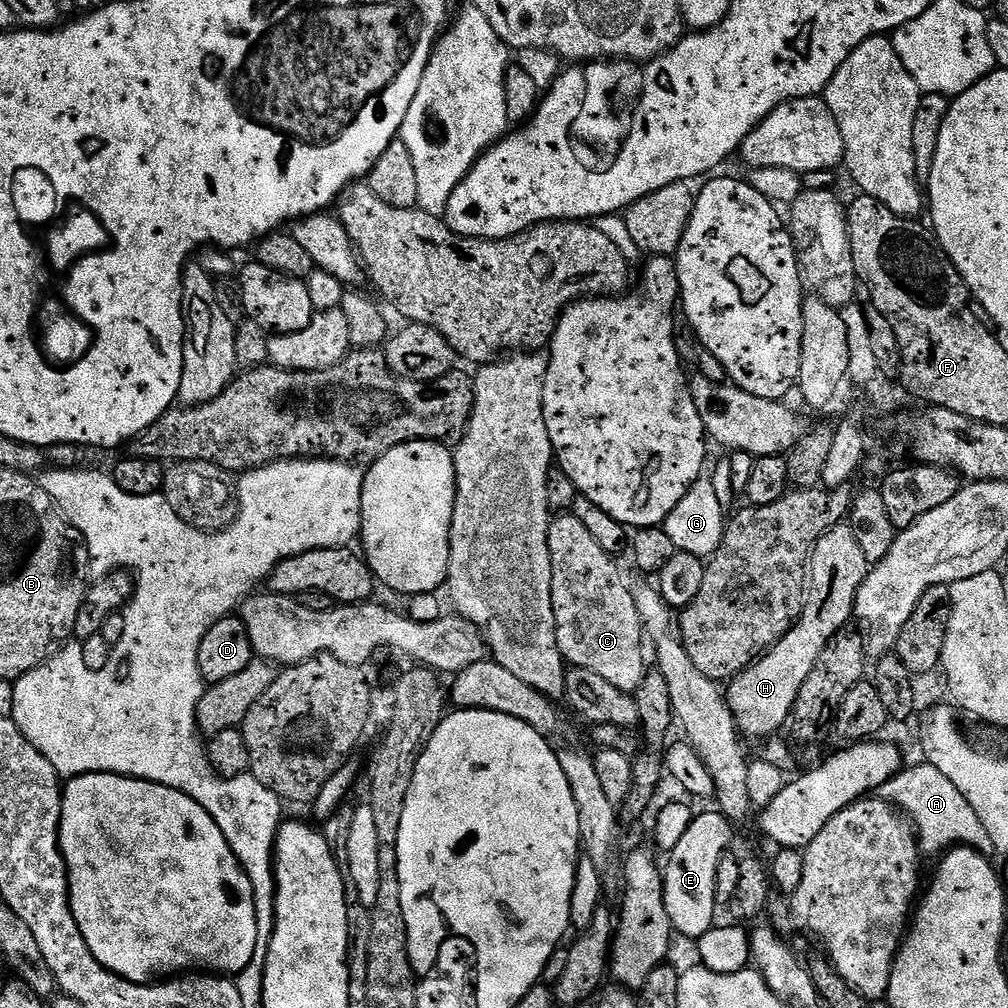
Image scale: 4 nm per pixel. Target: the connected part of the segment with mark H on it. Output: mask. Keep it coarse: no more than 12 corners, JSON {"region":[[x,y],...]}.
{"region":[[847,523],[814,546],[804,609],[727,685],[745,737],[789,723],[868,576]]}

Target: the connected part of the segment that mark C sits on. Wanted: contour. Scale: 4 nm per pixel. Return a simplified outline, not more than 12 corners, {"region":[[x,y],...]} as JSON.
{"region":[[549,523],[558,650],[635,694],[646,629],[617,561]]}

